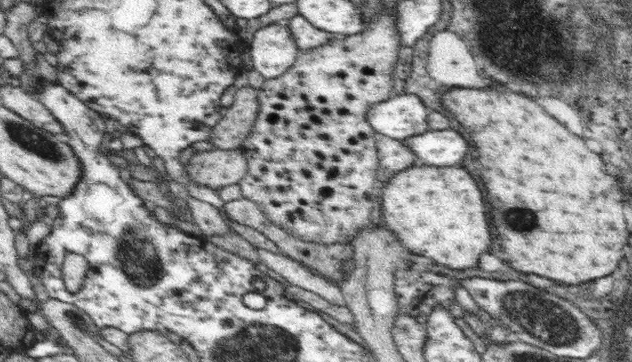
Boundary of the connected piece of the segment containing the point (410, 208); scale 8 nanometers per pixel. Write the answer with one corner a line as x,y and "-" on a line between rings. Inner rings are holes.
417,163
406,170
398,171
383,187
384,194
379,200
384,213
382,224
394,232
400,243
412,253
431,258
435,260
435,264
442,264
452,270
464,270
474,268
482,252
490,250
492,234
486,218
482,190
472,174
468,174
468,170
460,166
436,167

